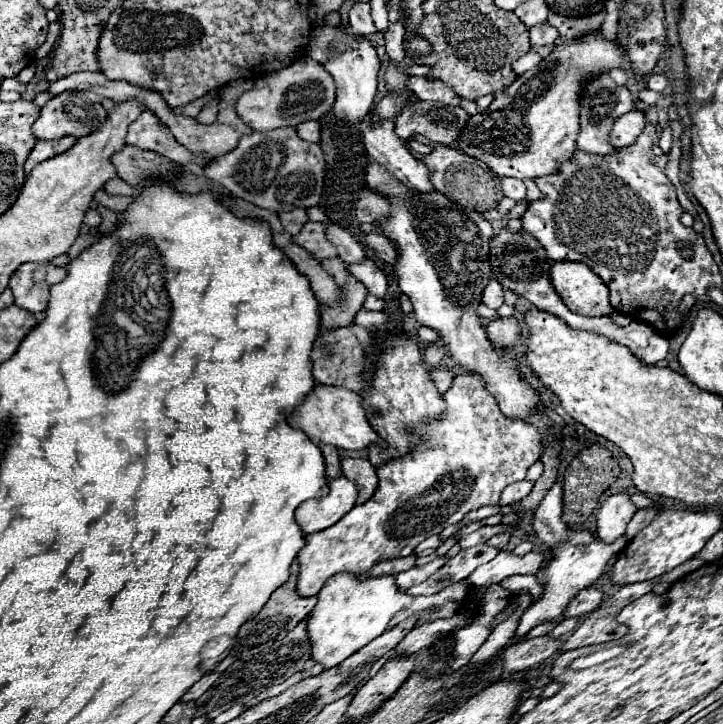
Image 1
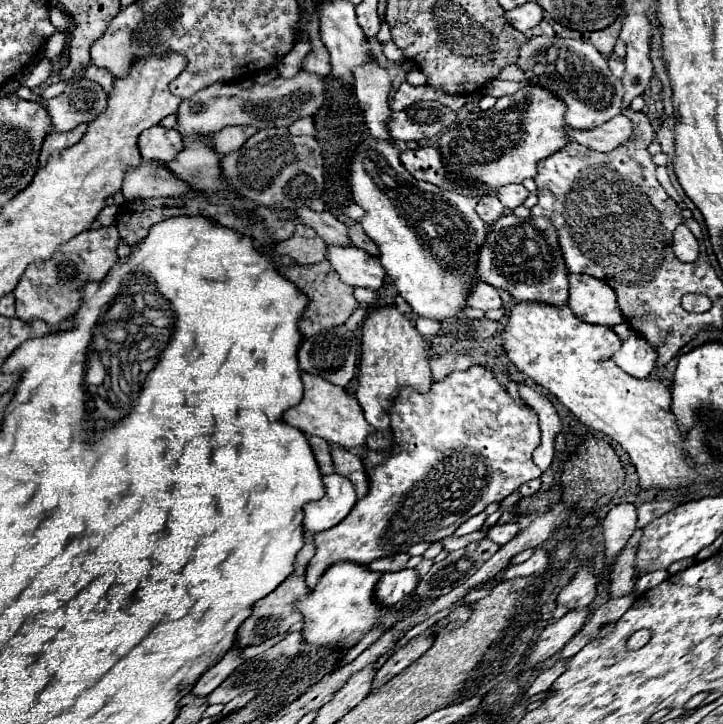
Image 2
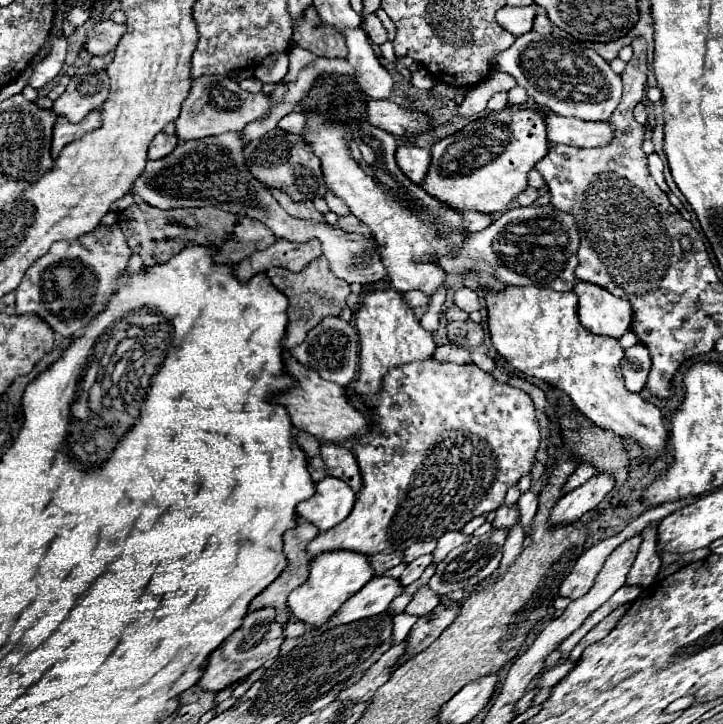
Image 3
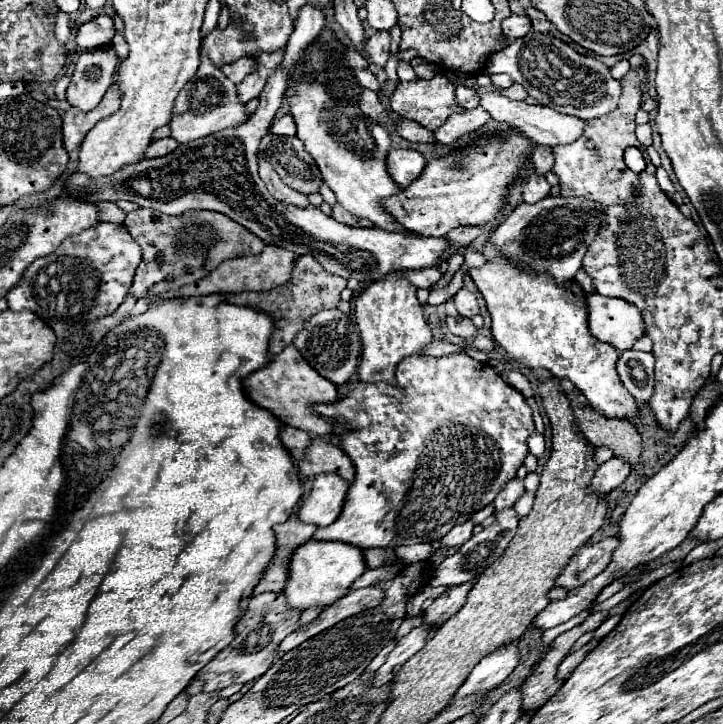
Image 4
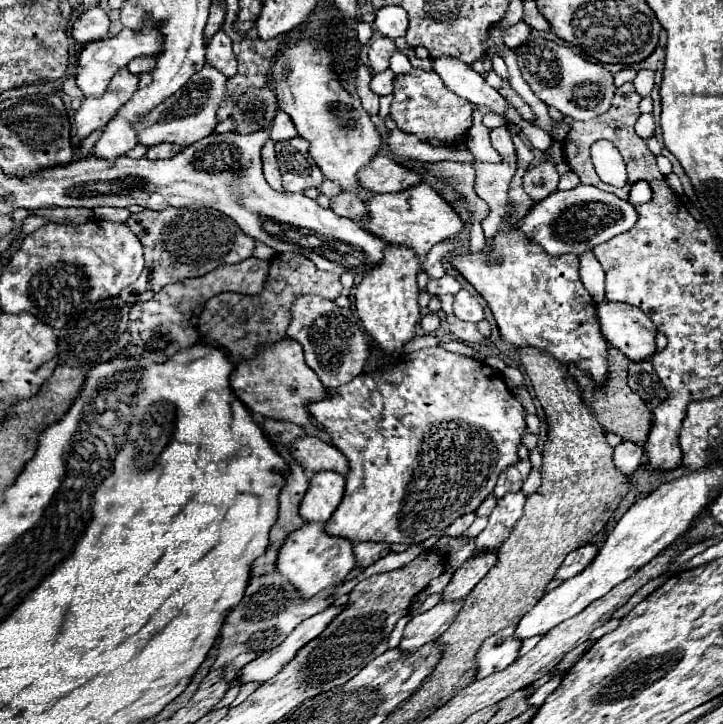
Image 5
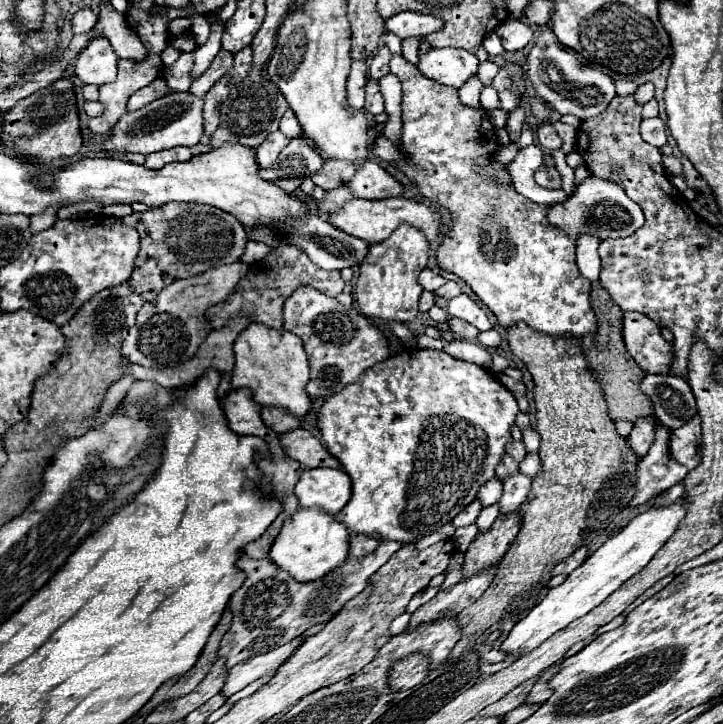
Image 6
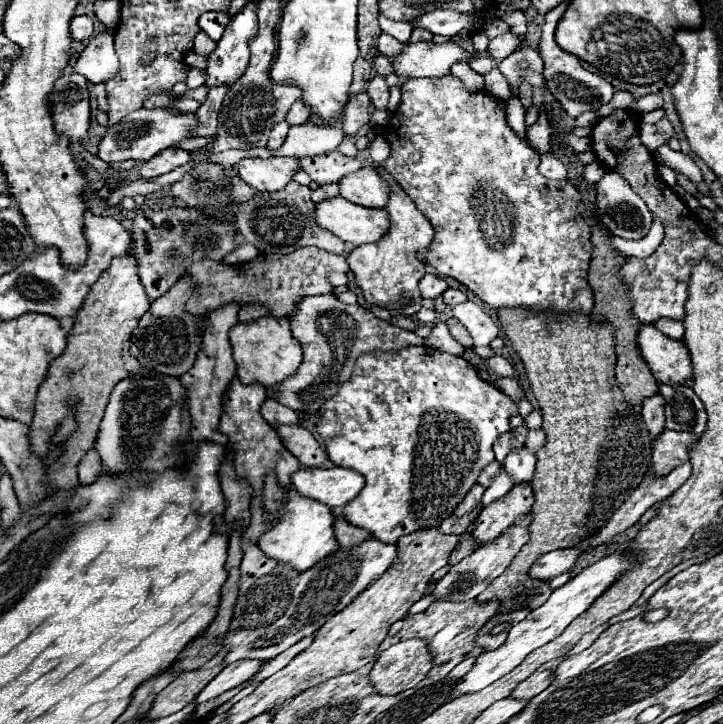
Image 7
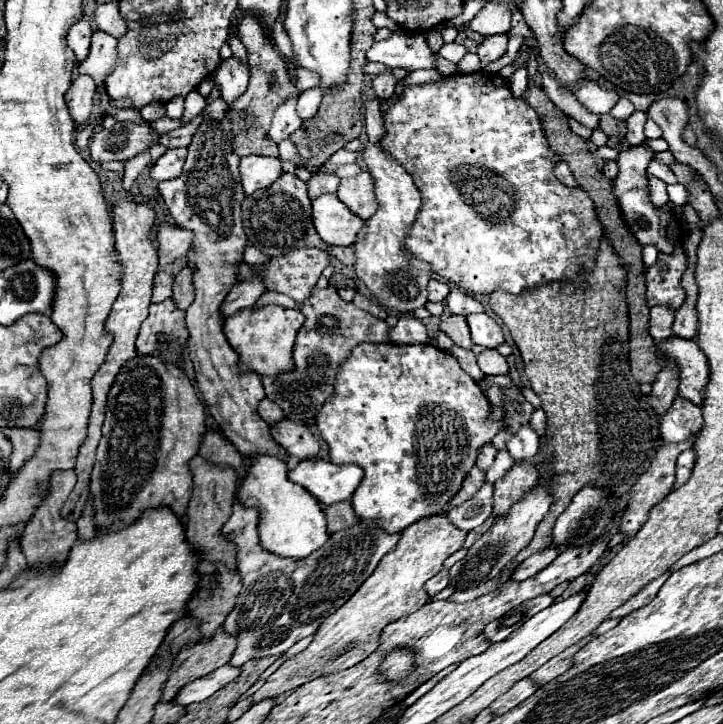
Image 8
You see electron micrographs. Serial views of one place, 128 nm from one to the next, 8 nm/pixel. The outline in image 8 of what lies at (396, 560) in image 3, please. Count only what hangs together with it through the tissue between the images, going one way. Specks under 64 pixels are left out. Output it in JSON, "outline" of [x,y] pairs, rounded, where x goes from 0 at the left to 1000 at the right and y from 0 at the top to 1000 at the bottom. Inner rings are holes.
{"outline":[[[465,693],[465,699],[451,699],[448,713],[451,713],[451,721],[454,721],[456,738],[492,721],[492,710],[490,710],[484,693],[470,693],[470,696]]]}

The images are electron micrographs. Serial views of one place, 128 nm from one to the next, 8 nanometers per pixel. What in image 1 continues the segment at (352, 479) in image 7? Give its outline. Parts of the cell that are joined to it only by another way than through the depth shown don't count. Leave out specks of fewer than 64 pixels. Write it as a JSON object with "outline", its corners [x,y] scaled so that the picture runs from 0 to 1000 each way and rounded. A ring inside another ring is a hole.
{"outline":[[[470,657],[465,663],[454,663],[454,669],[454,685],[443,691],[426,691],[409,704],[409,721],[420,738],[443,735],[465,724],[492,696],[492,671],[481,660]]]}

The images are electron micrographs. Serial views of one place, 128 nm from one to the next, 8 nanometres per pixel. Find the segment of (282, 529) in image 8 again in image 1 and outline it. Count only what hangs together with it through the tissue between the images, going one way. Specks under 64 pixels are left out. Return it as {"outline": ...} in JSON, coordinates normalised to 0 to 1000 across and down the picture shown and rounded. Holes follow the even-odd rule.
{"outline":[[[467,793],[465,798],[454,798],[440,820],[440,834],[423,856],[423,873],[432,890],[432,909],[451,923],[467,920],[473,912],[503,895],[509,887],[562,856],[564,851],[581,845],[581,862],[603,854],[622,854],[639,840],[650,840],[653,831],[647,826],[650,809],[645,801],[609,815],[598,823],[567,823],[548,812],[542,796],[490,796],[490,793]]]}

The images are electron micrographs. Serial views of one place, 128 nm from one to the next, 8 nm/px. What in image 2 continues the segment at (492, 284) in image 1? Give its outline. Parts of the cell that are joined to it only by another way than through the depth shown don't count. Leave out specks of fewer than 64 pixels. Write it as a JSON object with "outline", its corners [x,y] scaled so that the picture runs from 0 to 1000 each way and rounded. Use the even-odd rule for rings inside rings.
{"outline":[[[658,390],[658,401],[653,401],[653,406],[647,409],[647,423],[661,428],[678,428],[678,425],[692,425],[694,414],[683,395],[672,390]]]}

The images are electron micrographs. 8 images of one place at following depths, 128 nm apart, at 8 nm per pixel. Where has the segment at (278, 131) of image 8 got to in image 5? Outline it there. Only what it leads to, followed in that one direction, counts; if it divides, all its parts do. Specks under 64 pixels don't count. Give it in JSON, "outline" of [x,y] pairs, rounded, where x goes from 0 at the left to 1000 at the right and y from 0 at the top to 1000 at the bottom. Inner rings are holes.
{"outline":[[[373,191],[365,204],[362,204],[362,229],[365,229],[365,243],[368,243],[368,251],[385,262],[385,265],[393,265],[390,260],[390,246],[387,246],[387,235],[385,235],[385,221],[382,221],[382,210],[379,210],[379,193]]]}

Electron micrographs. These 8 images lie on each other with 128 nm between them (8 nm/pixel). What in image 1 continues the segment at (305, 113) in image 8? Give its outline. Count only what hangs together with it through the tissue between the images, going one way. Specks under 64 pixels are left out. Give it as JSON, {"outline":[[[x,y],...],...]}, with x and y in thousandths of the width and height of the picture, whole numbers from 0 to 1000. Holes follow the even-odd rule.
{"outline":[[[437,166],[415,169],[415,174],[409,174],[409,182],[412,182],[415,191],[420,191],[423,196],[443,196],[443,171],[440,171]]]}

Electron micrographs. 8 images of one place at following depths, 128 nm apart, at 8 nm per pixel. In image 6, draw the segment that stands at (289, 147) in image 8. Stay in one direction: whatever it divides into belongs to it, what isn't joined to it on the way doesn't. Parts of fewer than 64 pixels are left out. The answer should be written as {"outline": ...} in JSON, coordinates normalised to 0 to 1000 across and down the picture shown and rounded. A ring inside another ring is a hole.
{"outline":[[[448,221],[445,235],[432,240],[432,251],[448,262],[459,262],[465,257],[479,254],[492,238],[492,227],[470,224],[470,221]]]}

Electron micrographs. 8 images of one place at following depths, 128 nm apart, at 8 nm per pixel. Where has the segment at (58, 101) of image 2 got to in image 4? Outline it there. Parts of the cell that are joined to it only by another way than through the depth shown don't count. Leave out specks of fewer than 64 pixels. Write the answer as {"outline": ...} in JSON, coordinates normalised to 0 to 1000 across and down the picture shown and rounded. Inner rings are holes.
{"outline":[[[158,64],[111,75],[94,119],[94,141],[111,152],[133,149],[149,119],[158,113],[163,86],[166,83]]]}

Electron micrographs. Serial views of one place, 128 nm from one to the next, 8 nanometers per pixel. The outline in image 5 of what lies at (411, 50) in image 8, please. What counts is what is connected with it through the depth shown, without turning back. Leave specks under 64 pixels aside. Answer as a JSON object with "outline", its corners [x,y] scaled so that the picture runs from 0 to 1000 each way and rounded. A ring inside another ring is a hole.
{"outline":[[[628,77],[600,80],[598,97],[611,108],[617,122],[625,124],[628,130],[645,135],[658,146],[675,146],[680,149],[680,155],[700,160],[697,135],[689,130],[686,122],[675,119],[675,113],[650,88]]]}

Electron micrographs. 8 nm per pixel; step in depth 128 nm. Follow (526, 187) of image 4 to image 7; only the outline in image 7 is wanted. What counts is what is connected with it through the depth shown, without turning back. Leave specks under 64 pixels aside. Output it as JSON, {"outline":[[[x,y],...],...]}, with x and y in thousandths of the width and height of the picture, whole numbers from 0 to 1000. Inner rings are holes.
{"outline":[[[750,213],[750,227],[747,227],[747,238],[755,243],[755,246],[766,246],[766,249],[783,249],[786,246],[786,238],[783,238],[783,229],[766,215],[766,213]]]}

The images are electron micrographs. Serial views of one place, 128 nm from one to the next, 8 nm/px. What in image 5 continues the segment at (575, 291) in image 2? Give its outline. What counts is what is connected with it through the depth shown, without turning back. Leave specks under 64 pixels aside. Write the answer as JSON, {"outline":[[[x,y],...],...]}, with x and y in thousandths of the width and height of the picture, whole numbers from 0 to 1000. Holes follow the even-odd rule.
{"outline":[[[833,417],[827,420],[827,445],[835,467],[874,500],[888,500],[907,489],[910,456],[885,425],[860,417]]]}

